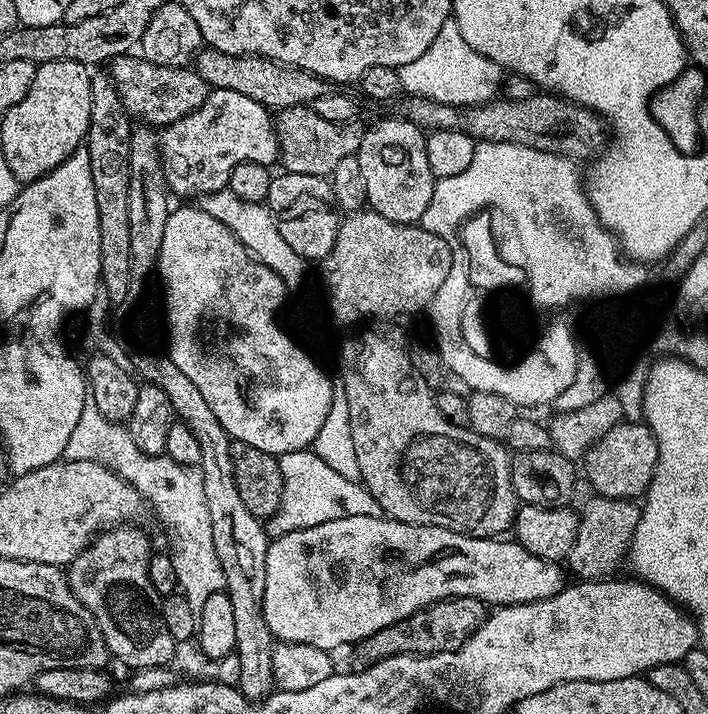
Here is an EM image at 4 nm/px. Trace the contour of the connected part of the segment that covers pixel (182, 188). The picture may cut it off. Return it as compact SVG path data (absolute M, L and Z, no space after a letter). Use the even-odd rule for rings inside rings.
M212 88L198 110L167 125L158 137L164 179L180 196L208 197L227 189L234 166L246 162L272 166L280 159L273 113L254 98L238 94L238 90Z

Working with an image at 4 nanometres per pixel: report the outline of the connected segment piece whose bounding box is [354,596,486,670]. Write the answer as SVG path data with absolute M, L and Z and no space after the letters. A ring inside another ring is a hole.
M451 596L448 600L440 600L437 604L431 604L410 614L410 618L402 622L394 622L394 626L386 626L378 630L378 634L370 634L370 638L361 640L354 648L355 667L363 670L391 656L452 652L462 647L480 629L480 625L486 619L484 612L486 612L486 605L478 598Z

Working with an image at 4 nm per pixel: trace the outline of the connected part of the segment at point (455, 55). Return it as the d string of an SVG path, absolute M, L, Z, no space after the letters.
M455 22L444 24L442 30L438 30L438 38L434 38L434 42L430 42L430 47L420 57L414 58L414 62L406 62L398 71L400 87L405 93L409 92L409 97L419 98L421 101L431 101L436 105L450 104L459 110L465 106L487 104L487 102L495 100L502 88L500 65L494 63L490 58L478 54L478 50L474 50L474 46L470 46L470 42L466 42L466 38L462 38Z

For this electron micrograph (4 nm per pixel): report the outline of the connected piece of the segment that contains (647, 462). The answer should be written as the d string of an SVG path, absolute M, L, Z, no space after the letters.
M643 422L616 424L614 430L607 432L586 456L588 480L596 491L593 493L606 500L639 501L647 493L654 478L659 457L660 446L656 442L656 435L650 431L647 424Z

